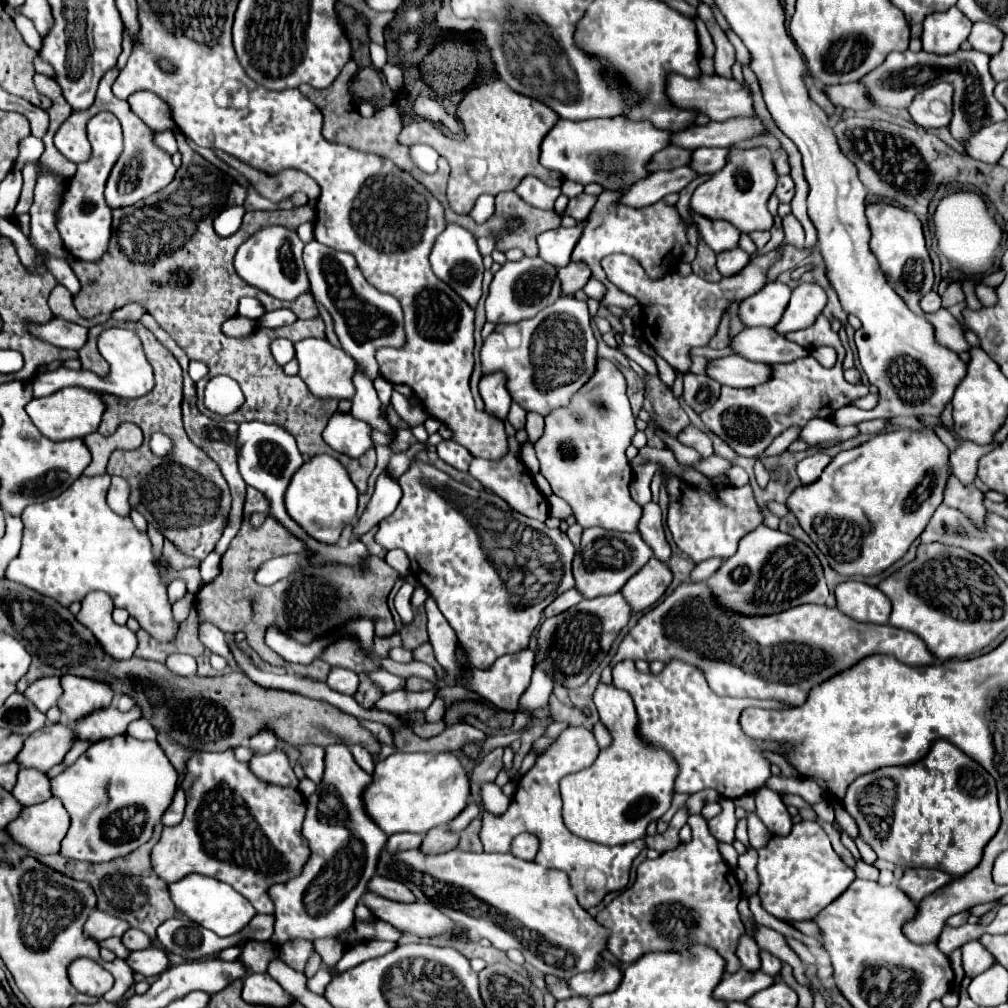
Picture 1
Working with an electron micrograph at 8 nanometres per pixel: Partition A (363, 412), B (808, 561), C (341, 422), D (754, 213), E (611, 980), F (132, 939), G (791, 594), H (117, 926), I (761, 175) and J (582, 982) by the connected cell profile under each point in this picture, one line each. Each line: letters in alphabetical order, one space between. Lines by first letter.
A
B G
C
D I
E J
F
H

